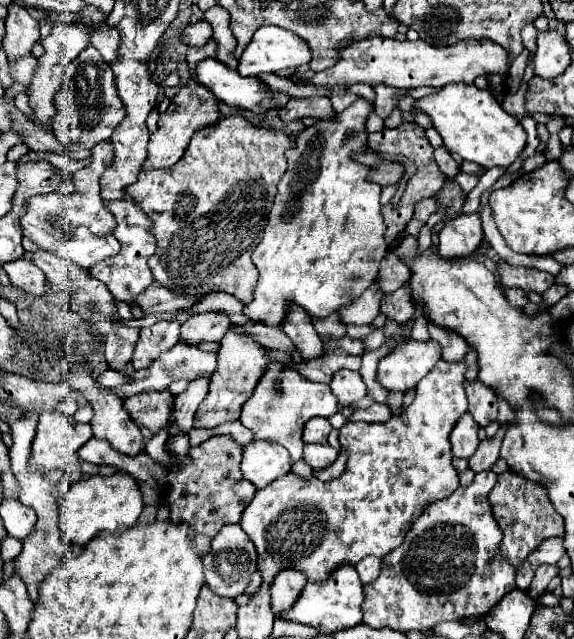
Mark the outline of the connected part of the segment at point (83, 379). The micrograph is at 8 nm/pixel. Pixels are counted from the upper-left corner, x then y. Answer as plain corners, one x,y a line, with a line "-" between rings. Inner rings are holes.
74,363
72,369
74,369
74,371
72,371
72,375
68,377
70,383
80,391
80,395
84,395
84,397
90,401
90,405
92,405
92,409
94,409
94,417
92,417
92,421
90,421
92,431
94,431
94,437
108,441
110,447
112,447
114,451
122,453
122,455
128,455
128,457
140,455
140,453
144,451
142,433
140,433
140,429
136,427
136,423
130,419
130,415
124,411
120,397
118,397
116,393
112,393
110,389
100,387
100,385
96,383
96,377
88,371
88,365
86,365
86,363

